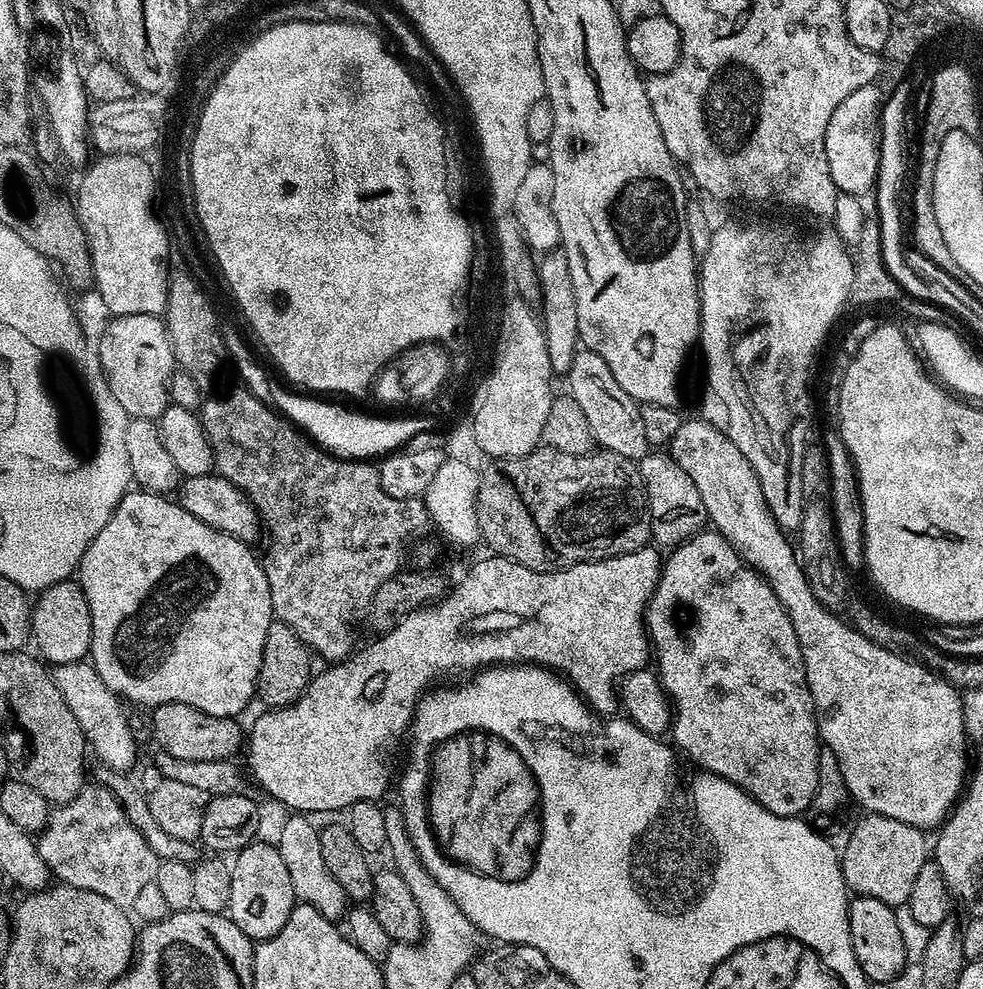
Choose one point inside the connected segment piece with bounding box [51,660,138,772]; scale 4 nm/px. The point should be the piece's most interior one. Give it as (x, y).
(98, 709)

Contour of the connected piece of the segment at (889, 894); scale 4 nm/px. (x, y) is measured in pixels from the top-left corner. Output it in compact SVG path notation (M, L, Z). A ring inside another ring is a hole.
M861 815L861 820L852 828L844 852L840 856L840 869L849 893L866 898L878 898L891 908L907 905L910 889L918 879L922 866L930 860L930 840L921 829L894 818Z

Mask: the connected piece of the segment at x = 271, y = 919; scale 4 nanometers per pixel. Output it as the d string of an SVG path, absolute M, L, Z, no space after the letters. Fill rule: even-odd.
M250 843L242 851L235 853L228 903L231 920L253 942L276 936L278 930L286 926L286 918L290 918L292 909L298 903L294 886L290 886L290 874L286 871L286 862L282 862L279 847L275 843L260 843Z

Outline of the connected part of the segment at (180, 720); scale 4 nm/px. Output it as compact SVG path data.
M178 702L158 704L151 709L150 719L152 722L152 740L158 745L159 751L169 752L174 758L186 758L186 762L214 762L215 760L232 760L235 752L241 751L246 736L235 724L232 716L212 716L209 712L198 710L194 706L186 706Z

